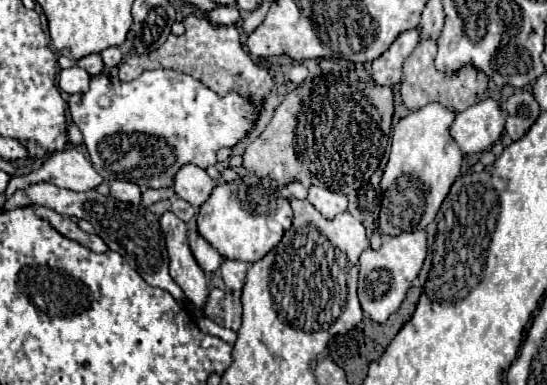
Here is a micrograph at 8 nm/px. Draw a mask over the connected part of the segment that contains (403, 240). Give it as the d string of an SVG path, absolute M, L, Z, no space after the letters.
M413 230L393 238L385 238L379 250L367 248L359 258L359 300L365 316L369 316L375 322L385 322L389 314L393 314L401 306L411 282L417 278L425 262L425 256L427 256L425 230Z

